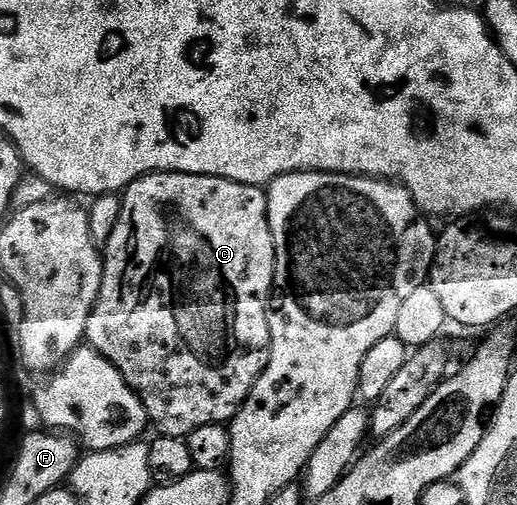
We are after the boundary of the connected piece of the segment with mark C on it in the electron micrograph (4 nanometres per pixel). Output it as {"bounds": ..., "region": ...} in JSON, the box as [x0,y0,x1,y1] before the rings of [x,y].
{"bounds":[86,173,275,439],"region":[[[148,173],[127,186],[122,194],[123,209],[113,228],[112,237],[105,246],[103,278],[97,303],[89,315],[86,344],[109,359],[117,371],[129,383],[129,387],[141,399],[147,412],[147,420],[165,437],[186,439],[197,427],[227,425],[237,415],[247,396],[253,391],[261,371],[271,362],[271,336],[267,318],[267,302],[275,287],[275,244],[273,231],[269,231],[267,218],[267,194],[260,186],[237,183],[209,175],[188,173]]]}

